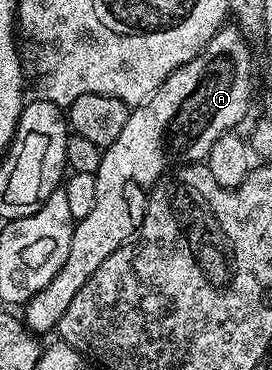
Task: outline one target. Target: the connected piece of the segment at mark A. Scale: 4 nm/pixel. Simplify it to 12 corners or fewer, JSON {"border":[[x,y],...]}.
{"border":[[225,24],[129,113],[57,275],[23,307],[44,336],[133,237],[168,154],[207,159],[252,102]]}

